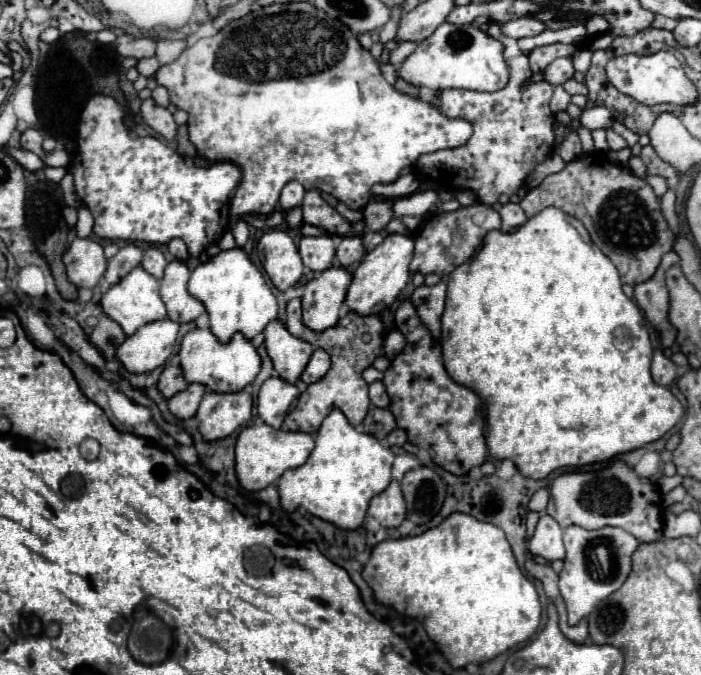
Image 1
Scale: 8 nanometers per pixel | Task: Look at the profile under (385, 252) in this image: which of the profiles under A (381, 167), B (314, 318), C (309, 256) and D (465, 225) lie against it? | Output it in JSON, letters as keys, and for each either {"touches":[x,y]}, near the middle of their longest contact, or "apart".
{"A":"apart","B":{"touches":[347,289]},"C":"apart","D":{"touches":[412,255]}}

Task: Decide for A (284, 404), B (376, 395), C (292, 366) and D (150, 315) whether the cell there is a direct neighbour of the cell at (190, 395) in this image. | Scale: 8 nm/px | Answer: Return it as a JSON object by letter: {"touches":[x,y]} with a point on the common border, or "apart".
{"A":"apart","B":"apart","C":"apart","D":"apart"}

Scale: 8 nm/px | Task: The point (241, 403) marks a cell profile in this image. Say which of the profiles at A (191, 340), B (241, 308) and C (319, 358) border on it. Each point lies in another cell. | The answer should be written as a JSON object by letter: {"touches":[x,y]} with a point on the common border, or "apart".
{"A":{"touches":[227,392]},"B":"apart","C":"apart"}

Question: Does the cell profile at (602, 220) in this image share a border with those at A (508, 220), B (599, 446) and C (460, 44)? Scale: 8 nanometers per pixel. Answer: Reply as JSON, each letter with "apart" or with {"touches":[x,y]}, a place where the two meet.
{"A":{"touches":[522,209]},"B":{"touches":[610,259]},"C":"apart"}

